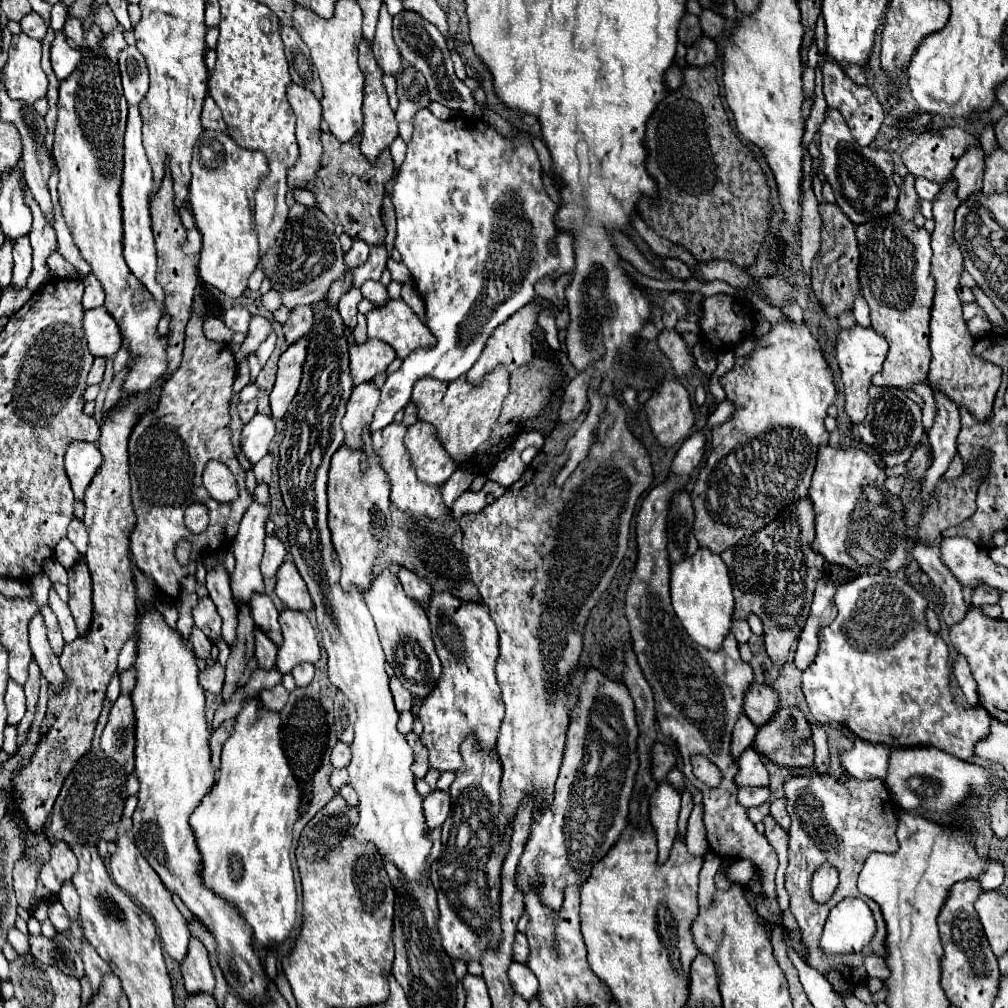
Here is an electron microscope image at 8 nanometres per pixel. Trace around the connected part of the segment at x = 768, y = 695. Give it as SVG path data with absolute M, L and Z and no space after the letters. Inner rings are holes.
M752 685L744 697L744 713L750 717L754 725L764 725L768 717L772 717L778 709L780 695L770 685Z

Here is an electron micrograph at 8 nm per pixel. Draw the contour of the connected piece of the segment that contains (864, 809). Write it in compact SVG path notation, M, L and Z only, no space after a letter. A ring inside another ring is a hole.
M830 775L786 779L784 791L786 791L786 801L788 801L788 815L792 819L792 825L788 829L790 865L786 869L786 891L790 893L790 913L796 917L800 931L802 931L802 943L806 947L806 963L822 975L838 971L846 981L864 983L868 979L868 975L864 973L864 957L868 953L840 955L840 957L824 959L820 957L818 941L820 941L820 933L822 933L822 927L824 927L824 921L830 909L846 897L860 897L862 901L868 903L878 923L876 947L868 947L868 949L872 949L880 957L886 957L888 953L886 951L886 923L884 923L882 911L878 903L858 893L856 879L858 879L858 873L866 857L872 851L894 853L898 849L898 841L896 841L898 817L894 813L894 805L890 811L892 797L882 779L868 779L868 781L848 779L846 783L840 783L838 779ZM824 863L832 863L838 869L840 883L830 899L830 905L816 905L816 901L812 899L812 875Z

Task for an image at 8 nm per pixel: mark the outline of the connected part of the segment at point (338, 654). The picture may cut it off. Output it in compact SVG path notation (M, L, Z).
M316 309L314 327L310 331L310 347L304 363L304 375L294 401L284 417L286 437L280 445L280 489L288 509L288 541L292 559L308 585L328 655L328 677L358 711L352 741L352 761L348 765L350 785L356 789L360 805L360 821L354 837L360 843L372 843L380 855L392 861L406 881L422 883L430 877L424 869L432 841L426 829L422 797L414 787L410 771L414 753L404 735L398 733L398 711L392 701L386 675L386 657L378 641L378 633L364 605L362 595L352 589L346 593L340 587L340 563L332 549L328 529L328 499L326 481L332 455L344 443L342 417L352 393L348 355L344 353L340 323L332 323L328 309Z

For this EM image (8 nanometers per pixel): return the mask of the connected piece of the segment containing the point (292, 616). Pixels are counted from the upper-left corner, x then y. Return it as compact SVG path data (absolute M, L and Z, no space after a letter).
M286 609L280 613L280 625L284 641L278 647L276 669L282 675L290 673L298 663L316 663L320 659L316 631L304 613Z

